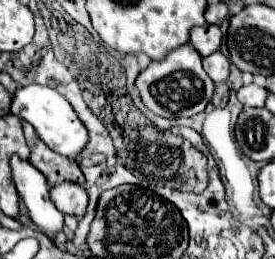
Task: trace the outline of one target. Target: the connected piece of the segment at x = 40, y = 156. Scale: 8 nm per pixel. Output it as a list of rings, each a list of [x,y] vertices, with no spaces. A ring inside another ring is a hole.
[[[24,123],[24,135],[26,135],[26,143],[30,147],[30,163],[48,179],[50,187],[62,183],[62,181],[72,181],[72,183],[84,185],[84,175],[74,159],[64,157],[64,155],[52,151],[48,145],[44,145],[28,123]]]

